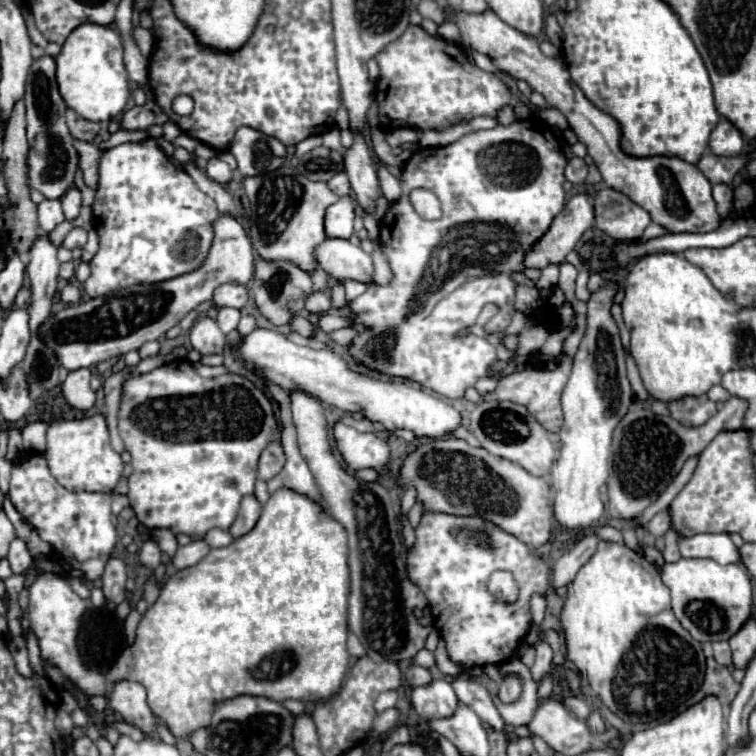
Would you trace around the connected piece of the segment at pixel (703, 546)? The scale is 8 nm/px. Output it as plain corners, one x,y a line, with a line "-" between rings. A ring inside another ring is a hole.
700,533
694,537
680,537
678,545
682,557
708,557
720,565
740,563
738,547
726,533

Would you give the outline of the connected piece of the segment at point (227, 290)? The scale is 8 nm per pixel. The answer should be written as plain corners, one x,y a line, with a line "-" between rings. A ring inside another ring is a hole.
220,285
214,291
214,307
236,307
242,309
248,301
248,289
242,285

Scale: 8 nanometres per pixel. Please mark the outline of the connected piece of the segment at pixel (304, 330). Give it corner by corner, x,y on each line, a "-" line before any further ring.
294,317
294,319
290,321
290,327
292,327
292,331
296,331
296,333
302,335
302,337
312,337
314,331
316,331
316,325
314,325
312,321
304,319
304,317

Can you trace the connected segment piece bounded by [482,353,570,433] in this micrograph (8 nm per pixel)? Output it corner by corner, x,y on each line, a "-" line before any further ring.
562,353
556,361
556,369
548,371
548,369
524,369
524,371
516,371
510,373
506,377
502,377
496,385
496,389
492,393
482,395
482,401
512,401
518,405
524,405
530,415
536,417
536,421
546,429
546,431
560,431
562,427
562,407
560,407
560,393
562,387
566,385
566,379
570,375
570,357
566,357
566,353

